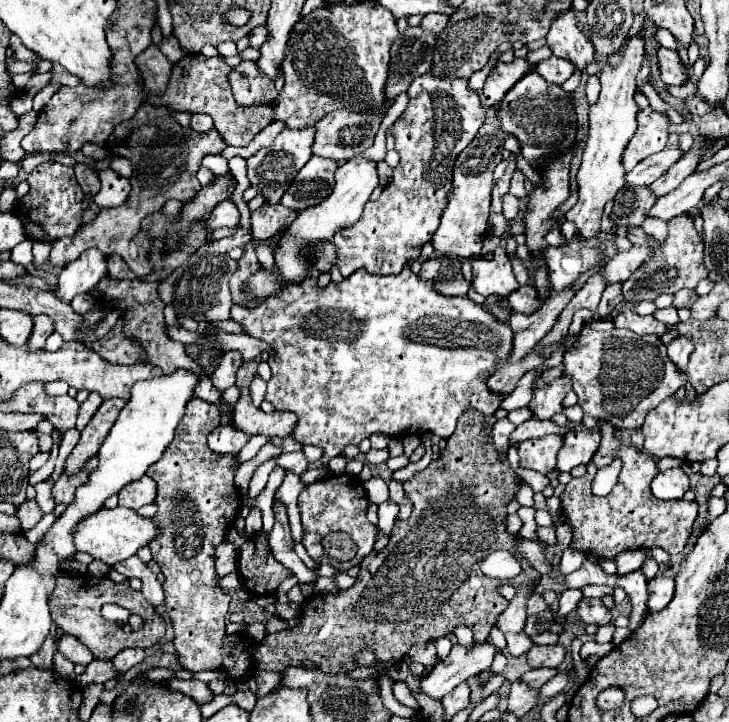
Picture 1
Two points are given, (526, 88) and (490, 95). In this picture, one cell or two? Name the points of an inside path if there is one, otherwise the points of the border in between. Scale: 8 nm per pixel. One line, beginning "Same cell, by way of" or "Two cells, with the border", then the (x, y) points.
Two cells, with the border (497, 107), (505, 98), (505, 95), (517, 84), (517, 81), (520, 81), (531, 71)

